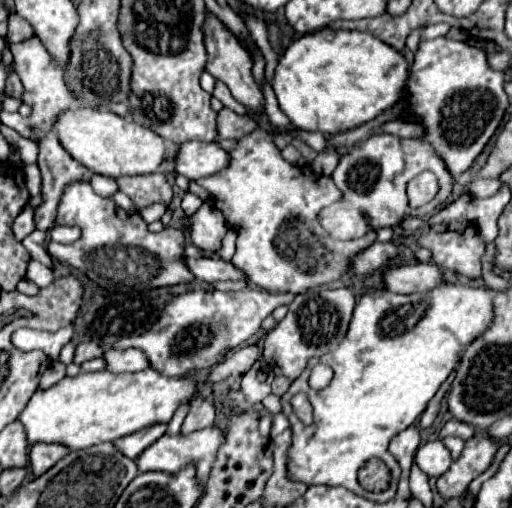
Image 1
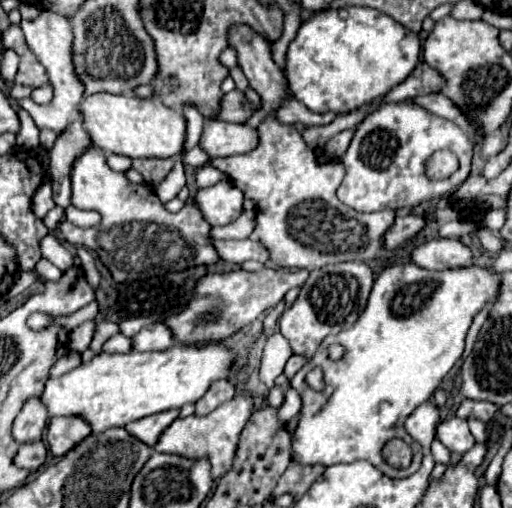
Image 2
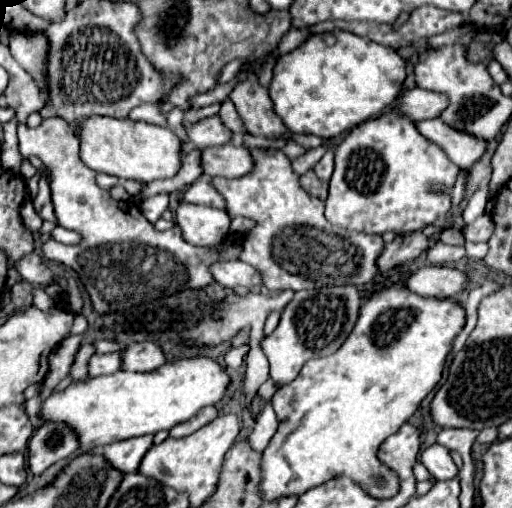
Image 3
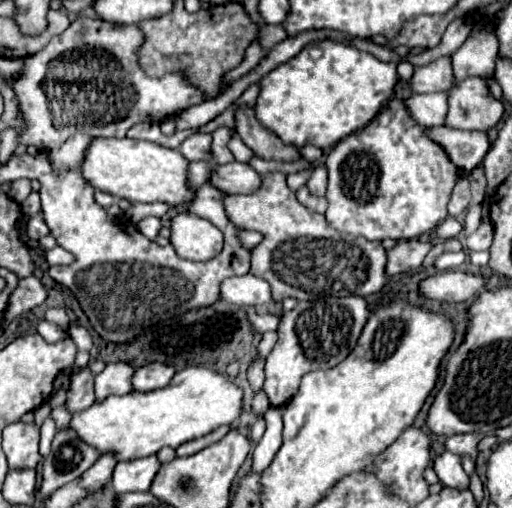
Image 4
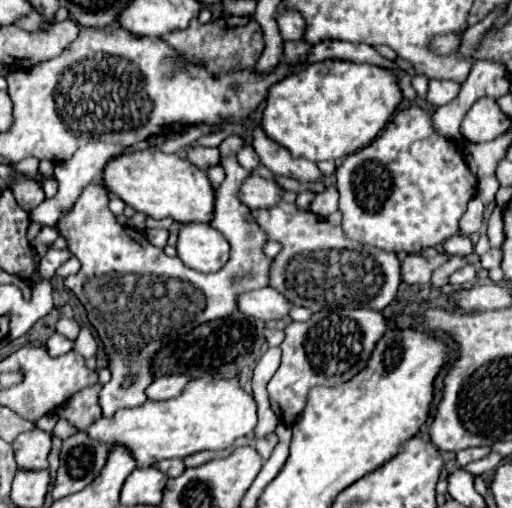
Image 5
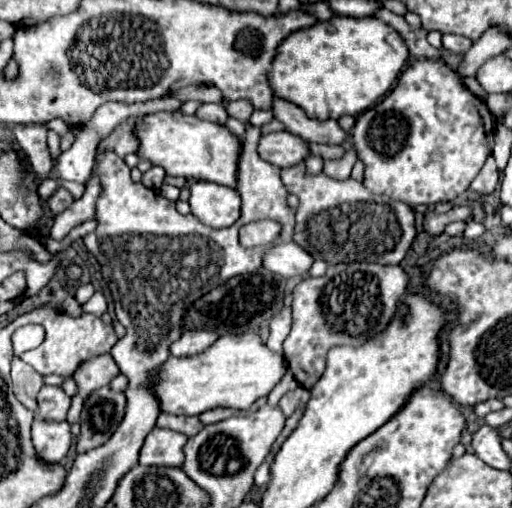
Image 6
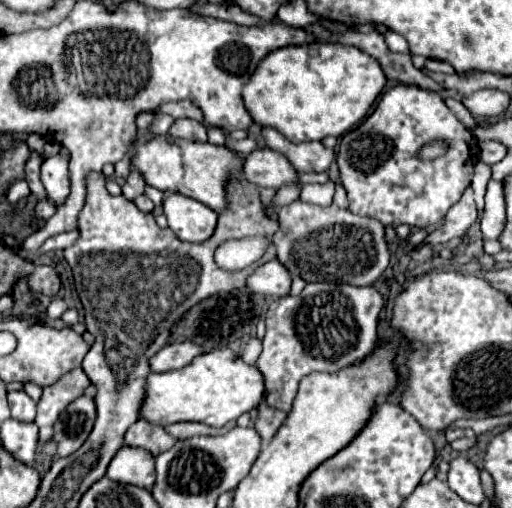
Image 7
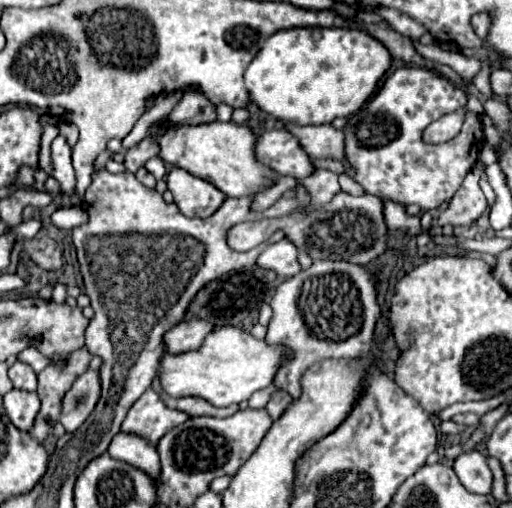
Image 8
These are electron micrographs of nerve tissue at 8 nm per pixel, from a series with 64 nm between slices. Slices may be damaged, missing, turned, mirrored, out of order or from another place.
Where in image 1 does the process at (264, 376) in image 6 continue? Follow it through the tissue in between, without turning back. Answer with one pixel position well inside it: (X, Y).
(95, 408)

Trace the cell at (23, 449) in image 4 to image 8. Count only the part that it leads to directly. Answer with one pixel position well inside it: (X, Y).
(23, 378)

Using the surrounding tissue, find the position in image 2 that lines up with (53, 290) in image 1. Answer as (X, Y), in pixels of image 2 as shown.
(69, 271)

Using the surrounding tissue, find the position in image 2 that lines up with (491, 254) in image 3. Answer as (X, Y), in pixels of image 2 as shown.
(507, 228)

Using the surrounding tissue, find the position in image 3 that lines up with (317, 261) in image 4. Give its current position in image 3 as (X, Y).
(318, 250)

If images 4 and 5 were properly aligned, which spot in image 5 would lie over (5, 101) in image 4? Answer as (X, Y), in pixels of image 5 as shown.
(16, 110)

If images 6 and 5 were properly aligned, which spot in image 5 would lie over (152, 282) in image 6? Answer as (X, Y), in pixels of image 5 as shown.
(136, 324)

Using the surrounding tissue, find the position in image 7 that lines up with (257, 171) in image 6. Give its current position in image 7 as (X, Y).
(236, 189)

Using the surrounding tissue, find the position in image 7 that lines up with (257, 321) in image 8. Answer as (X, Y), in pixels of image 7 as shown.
(254, 341)

